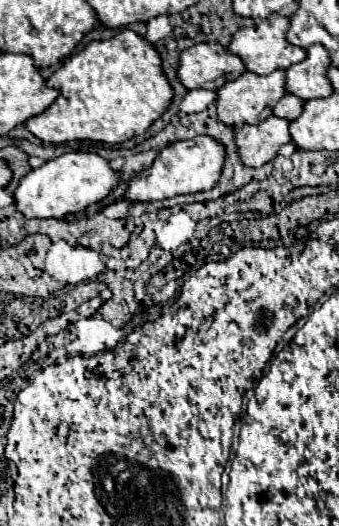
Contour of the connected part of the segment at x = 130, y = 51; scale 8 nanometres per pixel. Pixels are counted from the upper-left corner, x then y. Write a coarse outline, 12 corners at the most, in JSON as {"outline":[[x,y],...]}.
{"outline":[[132,30],[90,42],[46,80],[38,140],[122,144],[174,96]]}

